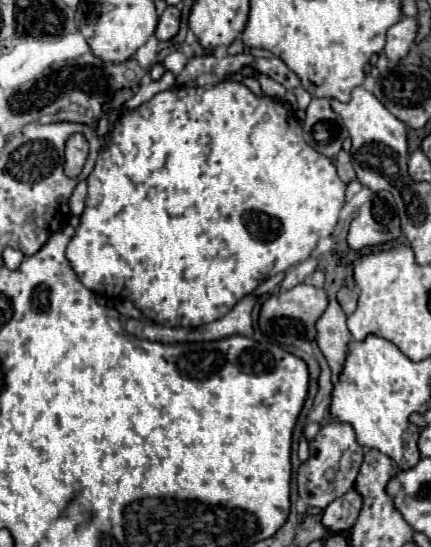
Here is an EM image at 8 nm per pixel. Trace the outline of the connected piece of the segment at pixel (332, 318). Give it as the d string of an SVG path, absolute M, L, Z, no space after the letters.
M330 298L330 304L322 318L316 322L318 330L318 346L332 368L332 374L340 374L344 368L344 360L348 354L348 344L352 342L352 334L346 328L346 314L342 312L336 298Z

